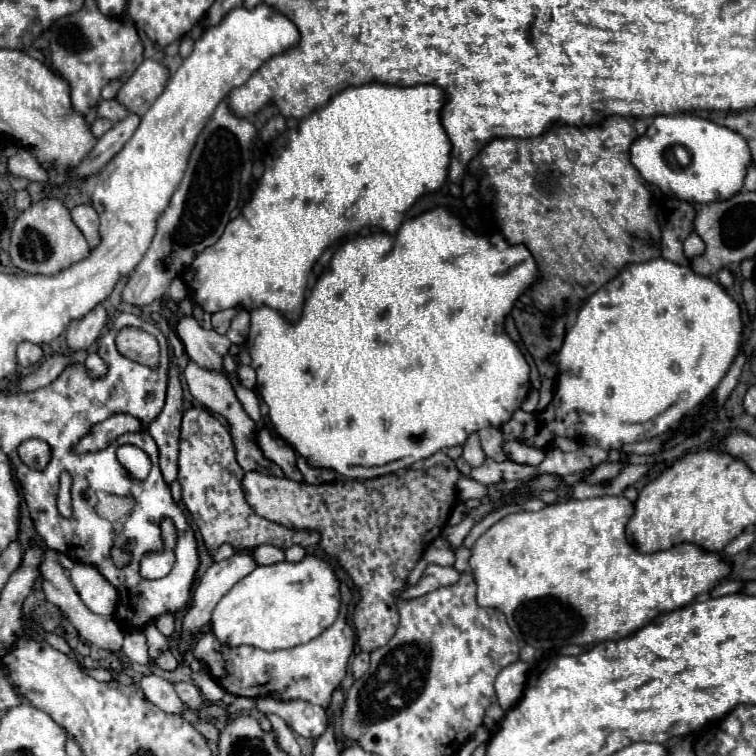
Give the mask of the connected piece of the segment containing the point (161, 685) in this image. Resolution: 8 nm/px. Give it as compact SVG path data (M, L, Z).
M143 675L139 681L139 689L153 705L157 705L167 713L179 713L183 709L183 703L177 697L173 685L157 675Z

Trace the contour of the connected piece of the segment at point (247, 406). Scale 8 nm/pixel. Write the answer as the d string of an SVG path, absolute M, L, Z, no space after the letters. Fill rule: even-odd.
M227 373L227 375L229 375L229 379L231 379L233 387L235 387L235 393L237 393L243 409L247 411L247 415L249 415L253 421L257 421L257 419L259 419L259 401L257 401L257 395L255 395L253 391L245 389L243 385L239 385L239 381L237 381L231 373Z

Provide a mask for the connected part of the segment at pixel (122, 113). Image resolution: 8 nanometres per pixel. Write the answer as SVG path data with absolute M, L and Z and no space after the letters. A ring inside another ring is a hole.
M111 99L111 101L101 101L101 103L97 105L97 117L101 117L101 119L121 121L121 119L125 119L127 115L129 115L129 111L127 111L123 105L119 105L115 99Z

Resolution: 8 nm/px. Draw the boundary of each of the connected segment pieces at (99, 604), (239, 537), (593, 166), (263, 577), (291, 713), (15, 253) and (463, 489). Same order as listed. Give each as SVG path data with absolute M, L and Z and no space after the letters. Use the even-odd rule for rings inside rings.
M75 563L69 571L73 585L77 587L83 603L97 615L113 615L117 605L117 589L97 571L97 567L87 563Z
M197 407L187 409L183 413L183 425L181 425L177 481L183 489L183 503L191 513L207 551L215 553L225 543L229 543L235 551L249 551L259 545L275 545L283 551L293 545L301 547L317 545L319 533L315 531L295 531L259 517L245 501L241 487L243 477L245 471L237 463L229 431L207 409L197 409Z
M619 115L585 127L555 123L539 137L497 137L489 141L467 165L467 171L479 179L479 193L495 211L503 237L511 245L525 245L537 261L539 279L531 285L531 297L547 315L553 311L563 313L565 307L575 307L579 299L587 299L591 293L601 289L627 263L645 263L661 255L661 229L659 223L655 223L653 191L631 165L627 153L635 139L637 133L631 121Z
M305 557L299 563L259 565L217 603L211 615L211 633L221 645L251 645L263 651L289 649L309 643L331 627L339 613L339 581L319 557Z
M259 697L257 709L261 713L277 713L285 723L305 739L319 739L327 727L325 709L309 701L283 701L277 697Z
M41 199L25 209L13 225L9 257L11 263L29 275L57 275L65 267L85 259L89 255L89 245L83 233L71 221L69 209L57 199Z
M461 477L457 483L459 489L459 499L467 501L467 499L483 499L487 495L487 485L481 485L469 477Z

